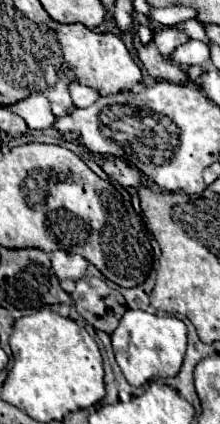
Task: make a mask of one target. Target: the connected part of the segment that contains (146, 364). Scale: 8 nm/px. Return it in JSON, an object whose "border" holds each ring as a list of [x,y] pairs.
{"border":[[[126,311],[118,329],[112,333],[112,349],[130,385],[144,385],[152,379],[174,377],[186,353],[186,325],[174,315],[150,315],[146,311]]]}

